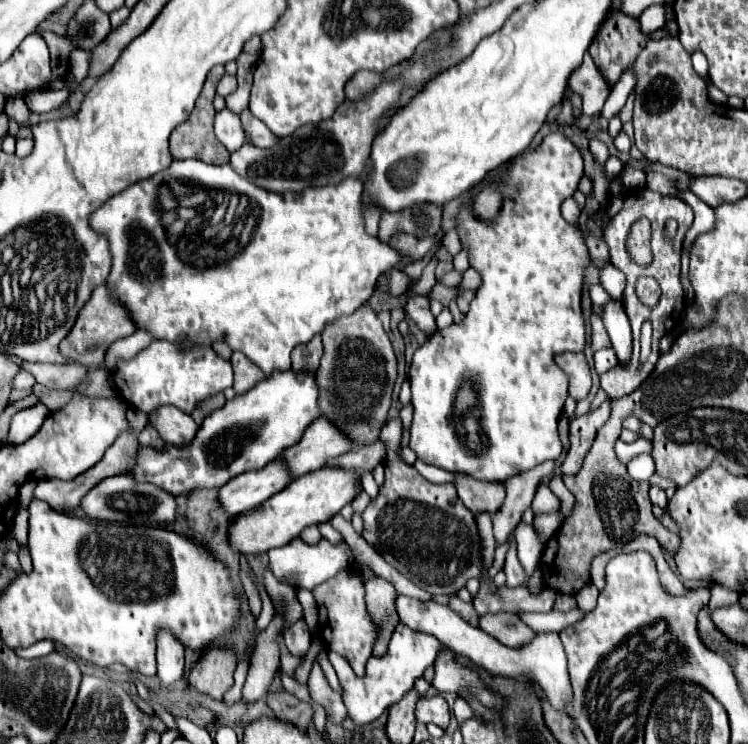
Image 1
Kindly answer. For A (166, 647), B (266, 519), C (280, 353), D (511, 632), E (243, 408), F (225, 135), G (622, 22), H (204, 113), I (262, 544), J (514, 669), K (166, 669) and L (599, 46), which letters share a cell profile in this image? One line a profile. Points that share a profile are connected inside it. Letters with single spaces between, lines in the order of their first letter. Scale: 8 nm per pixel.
A K
B I
C
D
E
F
G L
H
J

